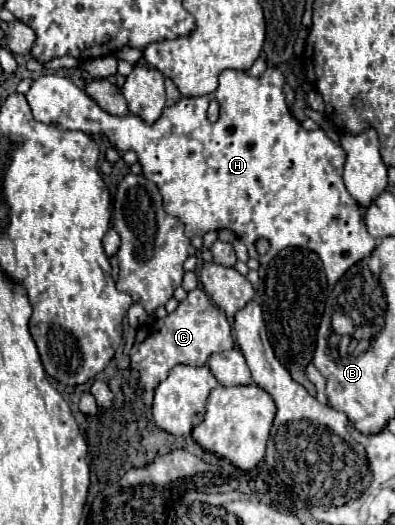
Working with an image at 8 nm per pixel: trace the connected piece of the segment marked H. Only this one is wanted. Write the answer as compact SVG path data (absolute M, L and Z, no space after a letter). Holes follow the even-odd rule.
M268 67L260 77L226 69L220 73L220 85L214 93L202 97L182 97L176 105L166 107L164 115L154 125L144 123L136 115L114 117L102 111L86 91L62 75L40 75L32 81L26 99L34 117L42 123L56 123L60 129L78 129L90 135L104 133L120 153L136 151L144 177L158 185L166 213L178 217L186 225L188 237L230 229L248 245L250 257L260 263L272 261L286 247L304 247L318 253L328 275L328 285L334 285L340 275L352 267L352 263L372 253L376 239L368 235L362 219L362 207L346 191L342 181L342 167L346 159L344 149L324 131L302 129L284 101L282 85L284 75L276 67ZM210 99L220 103L220 119L216 123L210 123L206 117ZM258 239L266 239L270 243L270 251L266 255L258 255Z

